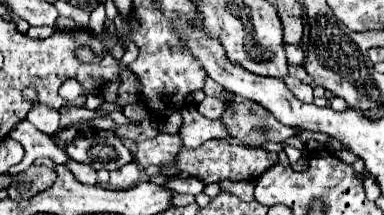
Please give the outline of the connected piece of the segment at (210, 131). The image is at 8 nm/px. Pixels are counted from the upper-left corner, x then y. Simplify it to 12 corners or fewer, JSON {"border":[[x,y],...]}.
{"border":[[188,103],[182,109],[184,147],[228,139],[226,125],[206,119]]}

